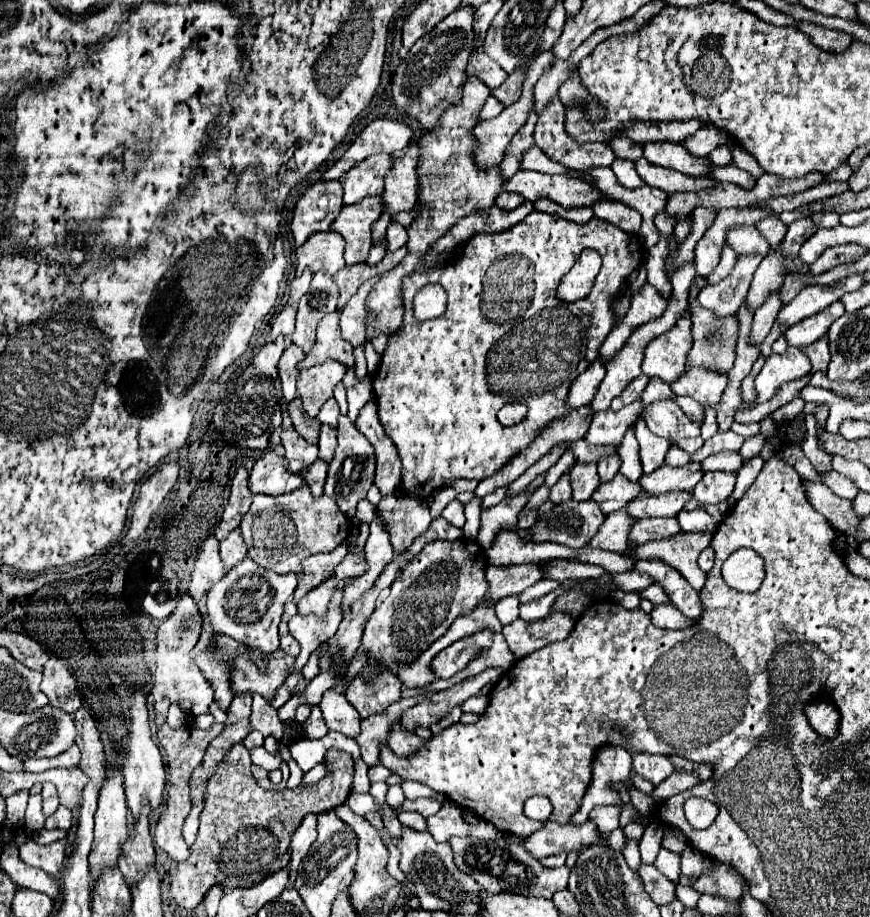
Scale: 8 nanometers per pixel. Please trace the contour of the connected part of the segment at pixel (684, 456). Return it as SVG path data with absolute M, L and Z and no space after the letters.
M672 445L666 453L664 463L670 465L670 467L684 467L684 465L690 463L690 455L686 451L682 451L678 445Z

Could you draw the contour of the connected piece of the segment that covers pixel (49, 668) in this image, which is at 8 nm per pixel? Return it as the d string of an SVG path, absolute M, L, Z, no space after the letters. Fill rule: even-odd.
M50 657L44 665L44 681L40 689L48 695L52 707L58 707L70 715L82 705L76 679L56 657Z

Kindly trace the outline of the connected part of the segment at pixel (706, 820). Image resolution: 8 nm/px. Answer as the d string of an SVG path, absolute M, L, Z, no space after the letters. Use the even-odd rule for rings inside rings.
M691 797L684 803L685 816L695 829L709 827L719 813L717 805L703 798Z

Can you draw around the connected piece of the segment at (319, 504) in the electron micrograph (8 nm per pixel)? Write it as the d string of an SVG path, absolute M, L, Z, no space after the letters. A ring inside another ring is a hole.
M308 485L278 497L254 495L250 511L242 517L240 533L248 547L248 555L264 569L276 573L300 573L302 559L310 553L332 551L350 535L350 521L340 513L330 497L312 497Z

